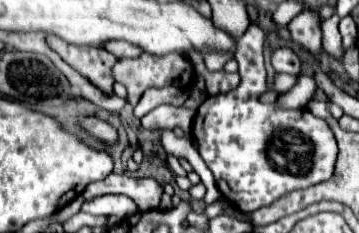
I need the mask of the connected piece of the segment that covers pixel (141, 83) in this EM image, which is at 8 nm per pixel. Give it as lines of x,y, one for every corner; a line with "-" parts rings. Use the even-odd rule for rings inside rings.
143,52
137,58
121,58
113,66
113,80
129,92
127,100
135,106
147,88
163,88
181,78
191,68
187,56
151,56

